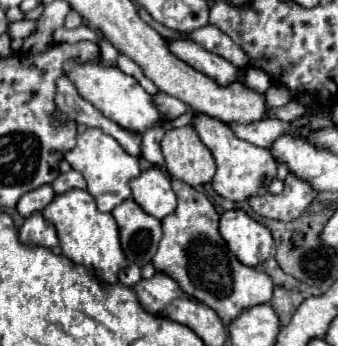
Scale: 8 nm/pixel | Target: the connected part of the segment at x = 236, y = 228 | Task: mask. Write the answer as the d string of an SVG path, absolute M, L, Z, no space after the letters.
M240 209L226 211L220 217L220 235L238 261L248 267L258 267L270 257L274 243L270 231Z

